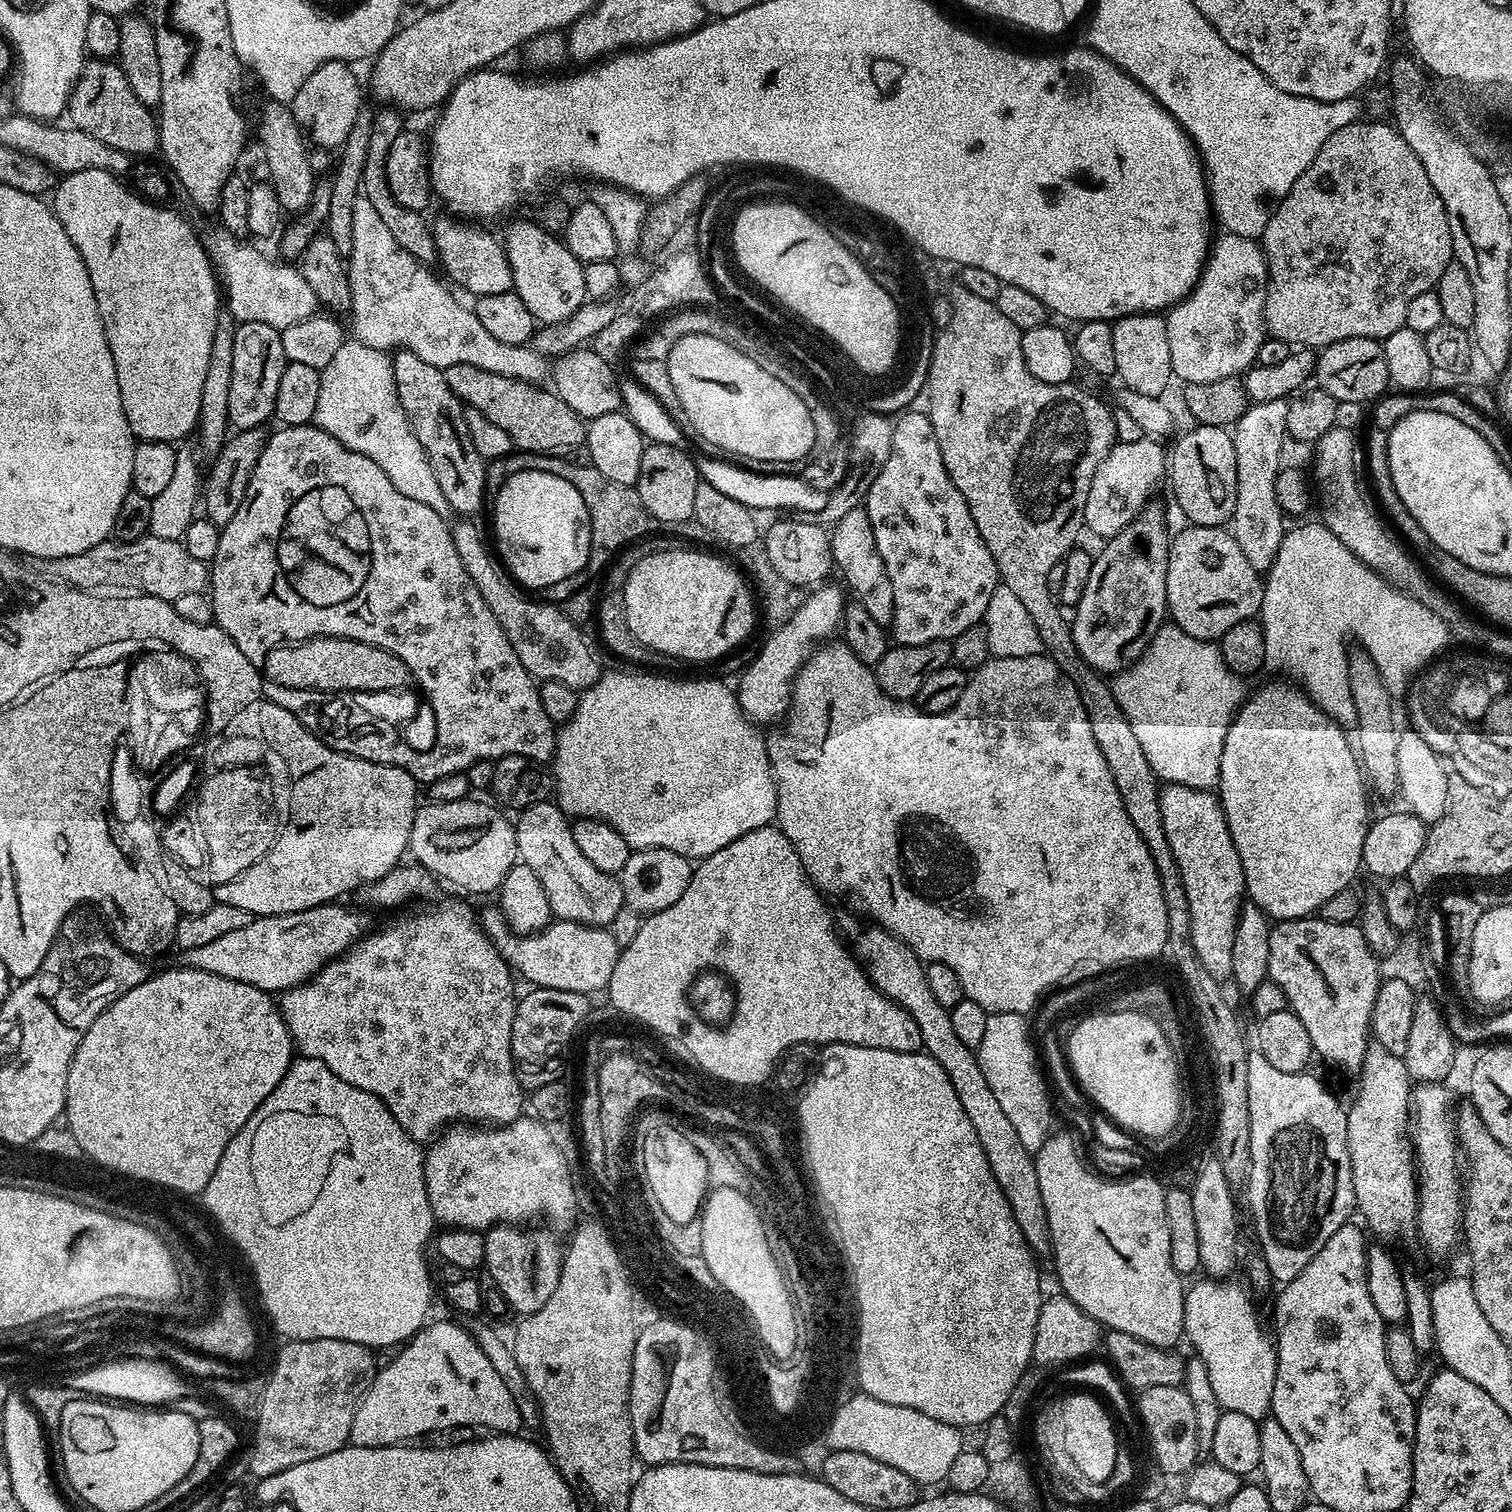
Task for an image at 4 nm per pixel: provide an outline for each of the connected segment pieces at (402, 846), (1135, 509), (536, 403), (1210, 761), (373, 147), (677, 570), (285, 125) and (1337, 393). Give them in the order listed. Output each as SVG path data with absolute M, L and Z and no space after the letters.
M271 702L263 706L265 708L260 712L258 726L264 729L275 748L288 757L288 763L298 777L295 797L287 801L288 821L283 821L279 836L268 853L238 877L212 888L215 903L238 906L238 910L246 910L252 918L285 916L310 910L314 906L339 901L344 898L340 896L363 884L371 886L381 880L406 856L410 830L418 807L418 781L406 770L395 768L394 765L375 764L357 756L347 756L329 744L323 744L302 724L299 717L290 714L290 710Z
M1141 438L1112 445L1094 474L1094 482L1090 482L1090 494L1086 494L1084 527L1089 533L1103 538L1118 535L1153 499L1152 491L1166 476L1166 448L1160 444L1152 438Z
M455 364L443 369L446 383L453 394L458 396L467 407L478 410L478 414L486 414L490 422L495 422L501 430L510 434L513 445L522 452L541 452L542 454L568 454L571 448L576 448L585 443L586 424L585 421L555 391L546 392L542 386L529 384L527 380L515 380L498 374L490 374L486 370L478 370L478 366L466 366Z
M1168 622L1156 631L1139 660L1119 673L1110 687L1122 714L1126 714L1134 735L1142 745L1146 762L1150 762L1157 777L1170 784L1212 790L1220 782L1222 746L1226 742L1228 728L1246 696L1240 684L1243 684L1241 677L1228 669L1219 647L1213 641L1194 638Z
M380 106L376 109L368 157L365 160L362 196L363 199L370 202L370 206L374 206L374 210L378 210L383 224L390 230L390 235L398 241L398 246L402 246L402 250L406 250L406 254L410 254L419 264L432 266L438 260L433 225L427 224L421 213L399 204L394 198L394 194L390 194L390 186L386 182L384 167L386 166L386 158L390 154L390 146L394 146L394 138L398 138L398 134L406 131L406 125L404 125L400 114L402 114L401 109L396 106Z
M683 547L642 558L642 562L630 570L628 581L622 589L626 622L634 638L638 638L638 642L642 642L649 653L661 652L676 660L716 660L731 648L738 647L751 634L756 616L758 620L758 612L745 577L733 568L708 552L686 552Z
M275 102L267 105L264 118L260 124L260 140L264 146L264 164L268 167L267 179L274 194L278 194L278 202L285 213L303 213L311 202L317 177L308 161L309 145L300 123L292 116L291 107Z
M1359 336L1342 338L1342 342L1327 344L1319 349L1316 357L1314 380L1319 388L1333 396L1337 402L1358 402L1367 405L1379 400L1390 388L1383 343Z

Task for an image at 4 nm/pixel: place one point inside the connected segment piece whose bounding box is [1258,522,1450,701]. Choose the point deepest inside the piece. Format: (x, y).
(1317, 592)

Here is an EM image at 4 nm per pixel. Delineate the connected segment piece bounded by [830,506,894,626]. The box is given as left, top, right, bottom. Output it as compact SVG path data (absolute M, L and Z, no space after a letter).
M861 506L850 510L850 514L845 514L838 523L831 529L832 537L832 562L833 565L844 575L846 583L852 587L855 603L862 606L862 610L866 610L866 614L870 614L870 618L874 618L874 622L885 626L891 625L894 618L894 586L890 586L890 578L886 574L886 566L884 560L876 552L876 543L874 542L874 526L870 526L870 518L868 517L867 507Z

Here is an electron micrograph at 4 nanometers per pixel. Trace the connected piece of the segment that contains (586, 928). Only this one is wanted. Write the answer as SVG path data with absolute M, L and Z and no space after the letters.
M496 906L485 910L482 927L513 973L517 977L525 976L529 985L537 988L603 993L614 974L618 946L607 927L556 920L540 932L517 934L508 927L503 912Z

